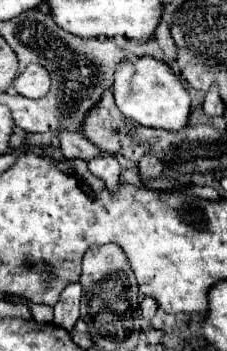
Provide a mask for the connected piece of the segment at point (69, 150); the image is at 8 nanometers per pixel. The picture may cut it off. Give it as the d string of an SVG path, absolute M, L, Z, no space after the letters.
M59 130L59 140L61 140L61 150L63 150L63 156L73 160L73 158L81 158L85 162L89 162L91 158L97 158L101 156L103 152L99 148L95 148L95 144L91 144L85 136L79 136L79 134L71 134L71 132L63 132Z

